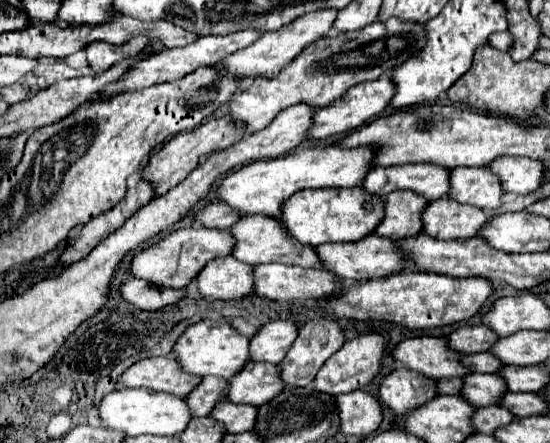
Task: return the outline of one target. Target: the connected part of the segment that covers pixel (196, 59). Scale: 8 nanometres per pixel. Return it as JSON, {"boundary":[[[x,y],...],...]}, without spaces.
{"boundary":[[[243,29],[243,31],[235,31],[235,33],[229,33],[229,35],[221,35],[221,37],[199,37],[199,39],[197,39],[197,41],[193,41],[191,45],[165,49],[165,51],[161,51],[161,53],[157,53],[157,55],[153,55],[153,57],[149,57],[149,59],[145,59],[145,61],[141,61],[141,65],[137,65],[137,69],[133,69],[133,73],[129,73],[129,77],[123,77],[121,81],[117,81],[117,83],[109,85],[109,89],[101,91],[101,93],[99,93],[97,97],[93,97],[93,99],[99,99],[99,97],[109,97],[109,93],[119,93],[121,89],[143,89],[145,85],[165,83],[165,81],[173,81],[173,79],[181,79],[181,77],[185,77],[187,73],[195,71],[197,67],[203,67],[203,65],[215,65],[217,61],[221,61],[221,59],[225,59],[225,57],[233,55],[235,51],[245,49],[247,45],[251,45],[253,41],[257,41],[257,39],[261,37],[261,33],[263,33],[263,31],[259,31],[259,29]]]}

